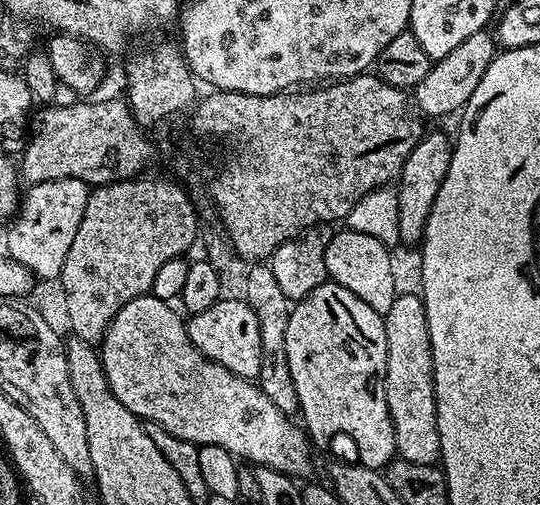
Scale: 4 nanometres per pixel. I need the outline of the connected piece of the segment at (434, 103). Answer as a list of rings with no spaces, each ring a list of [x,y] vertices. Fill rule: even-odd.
[[[483,29],[476,32],[468,41],[456,45],[448,57],[437,60],[429,69],[424,77],[412,88],[412,103],[419,112],[423,111],[426,115],[438,119],[441,115],[450,115],[461,112],[466,102],[476,93],[476,85],[484,77],[488,65],[494,59],[496,54],[496,39],[493,34],[489,35],[489,30]]]

